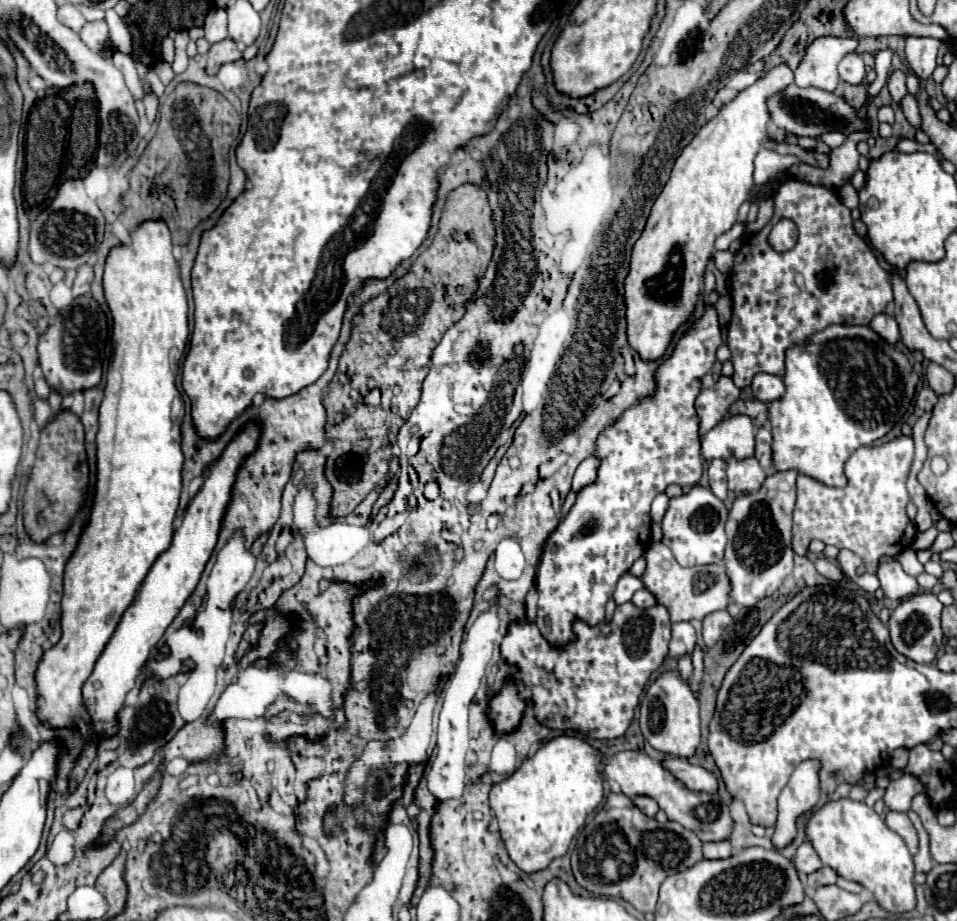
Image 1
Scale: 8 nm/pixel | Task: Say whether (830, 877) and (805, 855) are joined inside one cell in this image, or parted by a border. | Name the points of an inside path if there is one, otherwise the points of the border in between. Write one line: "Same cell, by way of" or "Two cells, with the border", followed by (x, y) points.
Two cells, with the border (804, 878), (807, 878), (808, 874), (812, 874), (812, 872), (820, 870), (820, 868), (822, 868), (823, 865)

